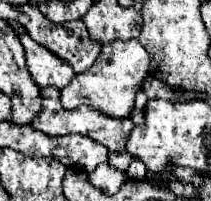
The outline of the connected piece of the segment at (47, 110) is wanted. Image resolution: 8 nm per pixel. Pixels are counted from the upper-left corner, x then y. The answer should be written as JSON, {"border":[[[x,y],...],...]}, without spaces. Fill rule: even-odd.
{"border":[[[46,87],[40,89],[40,97],[42,97],[42,107],[38,111],[38,115],[32,119],[32,129],[42,131],[50,137],[58,137],[58,135],[68,135],[68,133],[80,133],[80,135],[88,135],[90,139],[102,143],[104,147],[108,147],[108,163],[112,167],[116,167],[118,171],[126,171],[126,167],[130,165],[132,157],[126,151],[126,141],[128,135],[132,131],[132,121],[130,119],[112,119],[108,115],[102,115],[100,111],[92,109],[92,107],[78,107],[78,109],[62,109],[60,105],[60,97],[58,97],[58,89],[56,87]]]}

